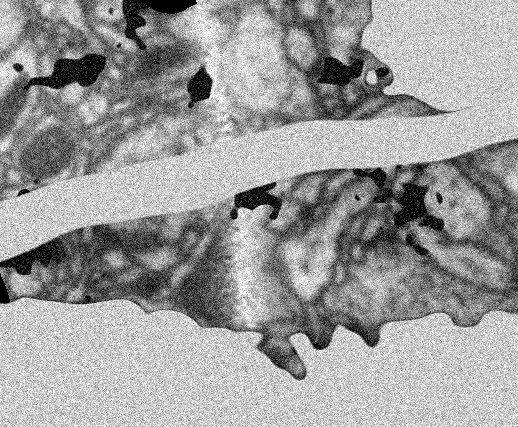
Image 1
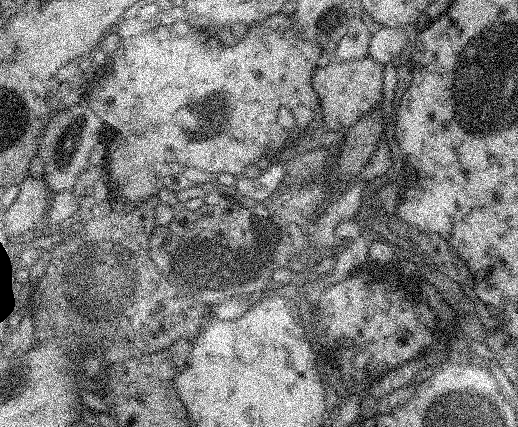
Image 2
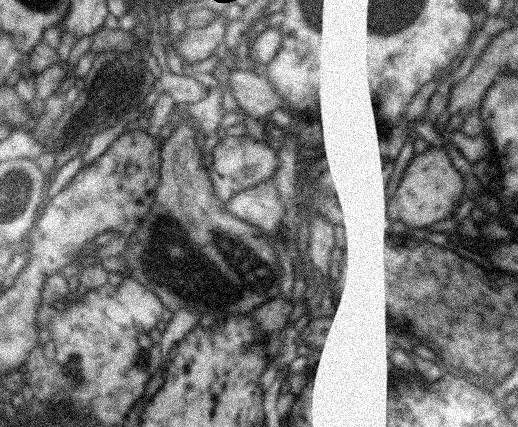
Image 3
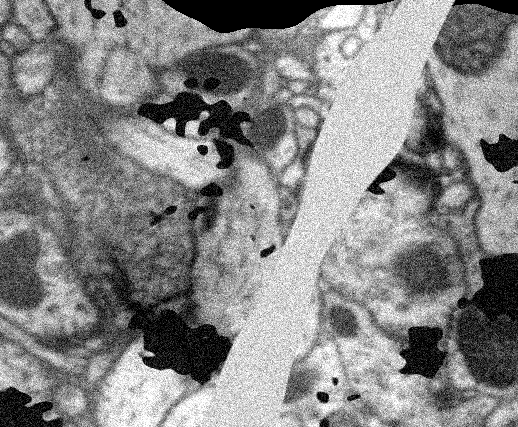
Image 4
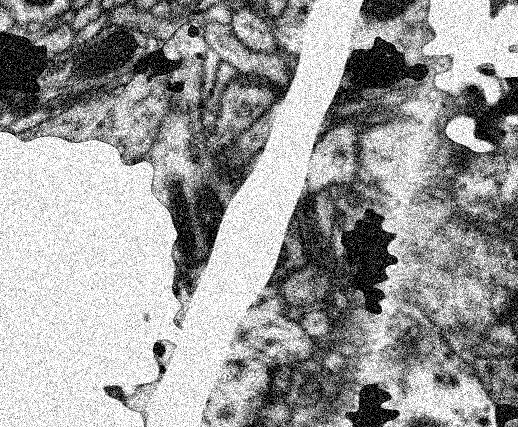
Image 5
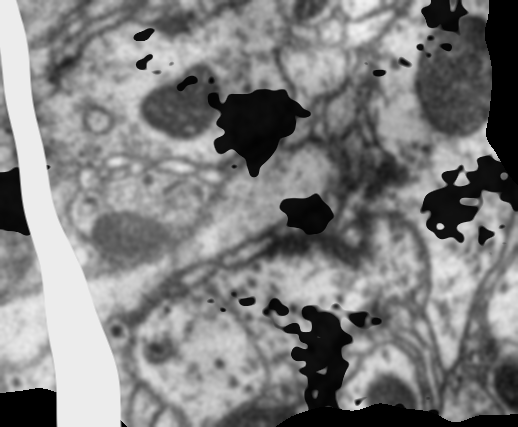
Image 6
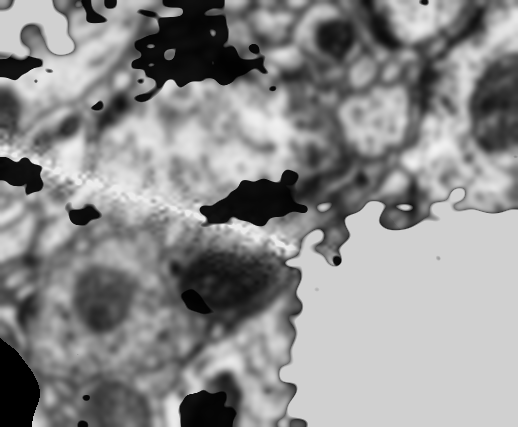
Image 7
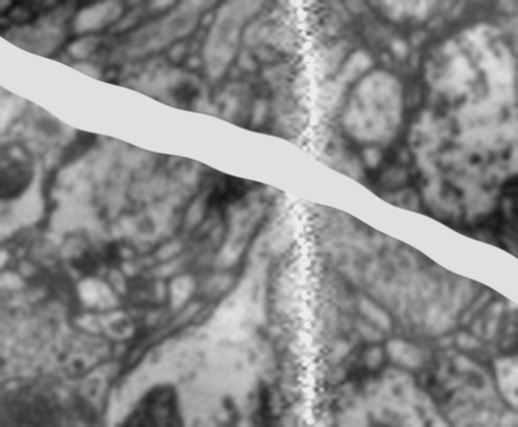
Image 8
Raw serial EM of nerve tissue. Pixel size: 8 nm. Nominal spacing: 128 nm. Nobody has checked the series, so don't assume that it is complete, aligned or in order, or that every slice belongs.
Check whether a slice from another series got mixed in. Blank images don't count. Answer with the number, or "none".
4

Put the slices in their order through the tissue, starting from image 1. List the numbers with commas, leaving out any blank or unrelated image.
1, 3, 5, 8, 7, 2, 6

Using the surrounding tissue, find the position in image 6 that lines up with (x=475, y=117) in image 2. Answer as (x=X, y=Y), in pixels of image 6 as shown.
(x=443, y=109)

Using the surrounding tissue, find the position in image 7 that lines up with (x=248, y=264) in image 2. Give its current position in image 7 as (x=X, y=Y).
(x=253, y=275)

